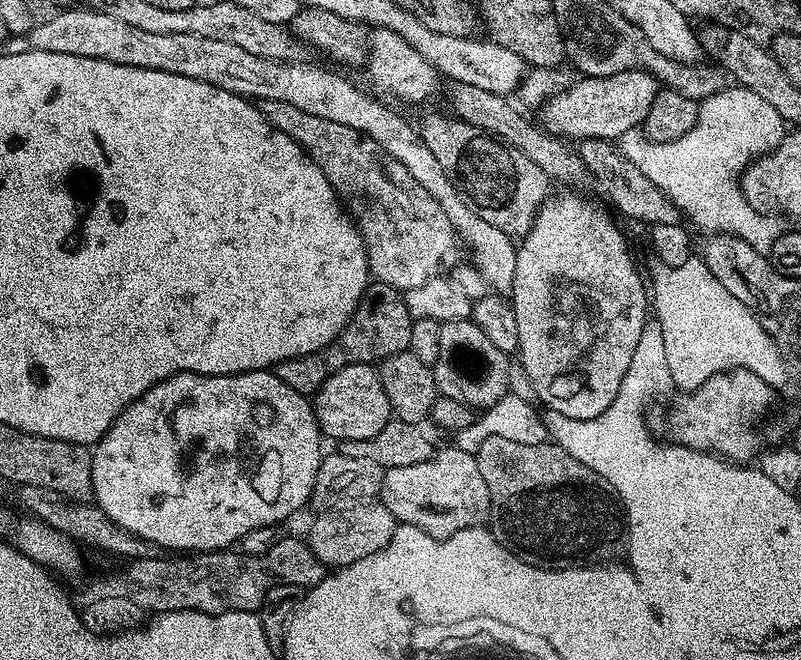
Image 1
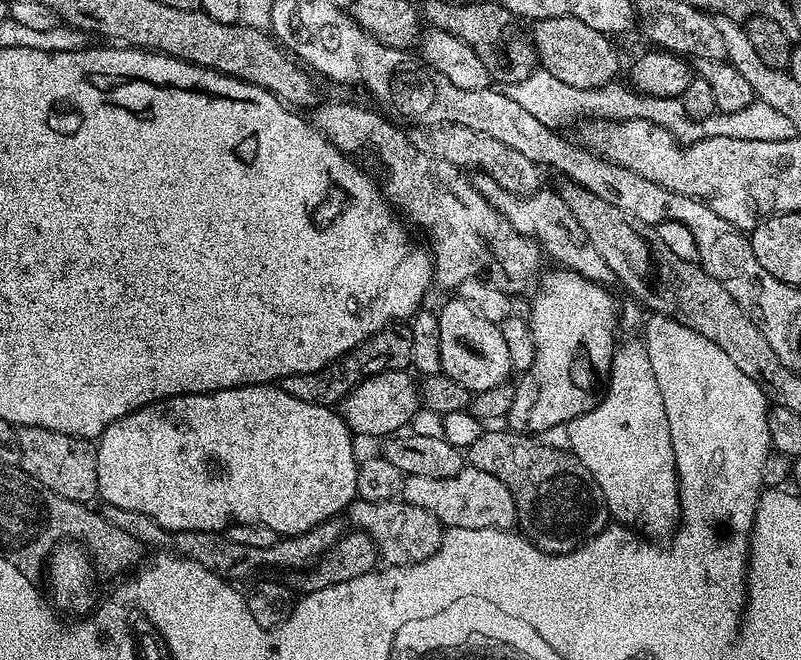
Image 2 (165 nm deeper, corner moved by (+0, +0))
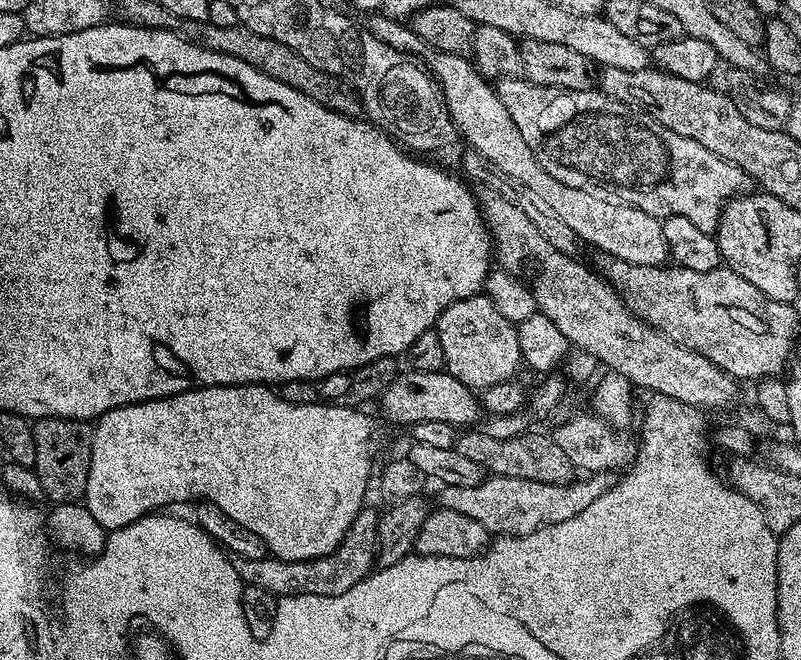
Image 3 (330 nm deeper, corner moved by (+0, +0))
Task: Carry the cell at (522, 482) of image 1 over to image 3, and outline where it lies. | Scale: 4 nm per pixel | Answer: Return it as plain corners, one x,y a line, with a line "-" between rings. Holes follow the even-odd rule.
464,430
456,437
455,447
458,454
478,462
485,473
494,476
509,476
510,478
526,478
534,482
547,484
566,484
573,479
574,469
565,450
552,440
551,435
539,436
531,430
514,438
490,438
486,430

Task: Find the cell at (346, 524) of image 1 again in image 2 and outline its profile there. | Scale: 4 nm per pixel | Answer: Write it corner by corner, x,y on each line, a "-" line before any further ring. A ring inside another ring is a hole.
357,498
348,505
346,520
353,529
365,532
376,543
379,559
388,566
421,564
439,550
446,531
445,525
441,524
438,518
434,518
430,510
407,504
402,498
382,502

